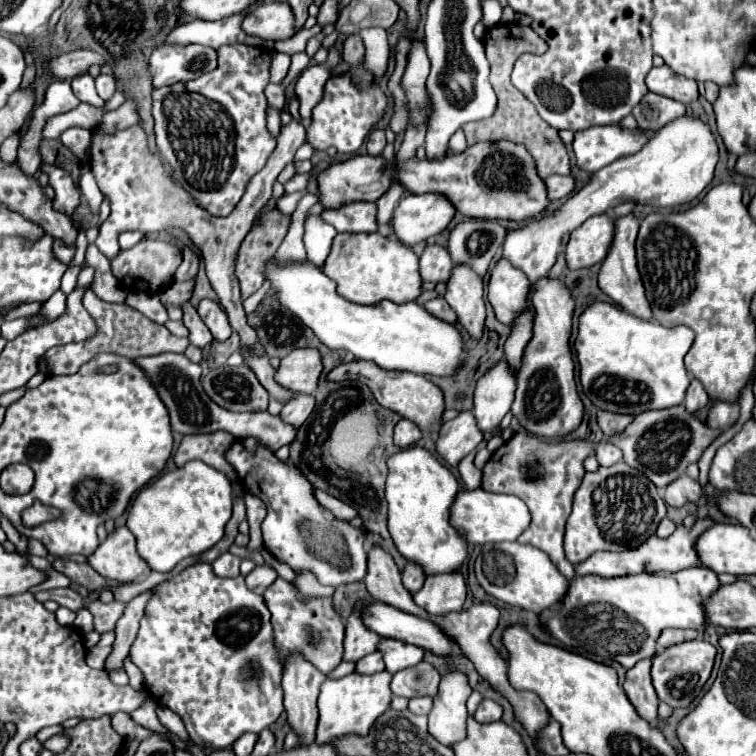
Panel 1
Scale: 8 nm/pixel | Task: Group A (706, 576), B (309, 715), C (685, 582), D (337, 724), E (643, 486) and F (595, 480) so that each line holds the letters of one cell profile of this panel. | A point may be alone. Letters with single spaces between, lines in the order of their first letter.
A C
B
D
E F

